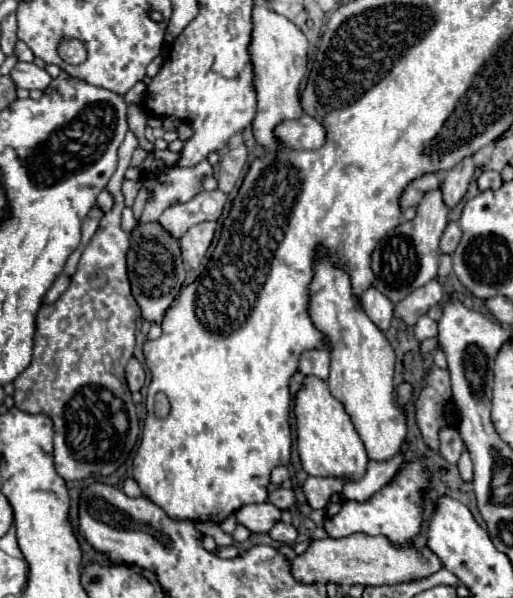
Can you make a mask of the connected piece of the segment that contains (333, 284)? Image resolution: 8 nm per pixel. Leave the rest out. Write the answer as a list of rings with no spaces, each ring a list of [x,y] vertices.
[[[324,255],[316,257],[310,293],[312,323],[326,335],[332,351],[330,393],[350,415],[368,457],[388,461],[400,451],[406,437],[406,417],[402,417],[394,405],[394,351],[384,333],[366,317],[352,297],[348,273],[334,267]]]

